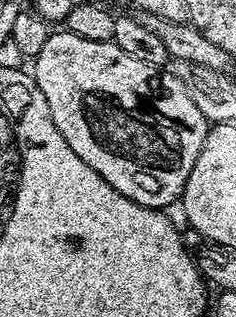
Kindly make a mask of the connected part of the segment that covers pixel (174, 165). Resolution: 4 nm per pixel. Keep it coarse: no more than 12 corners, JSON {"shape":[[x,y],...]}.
{"shape":[[56,30],[33,78],[69,149],[167,209],[209,120],[170,70]]}

